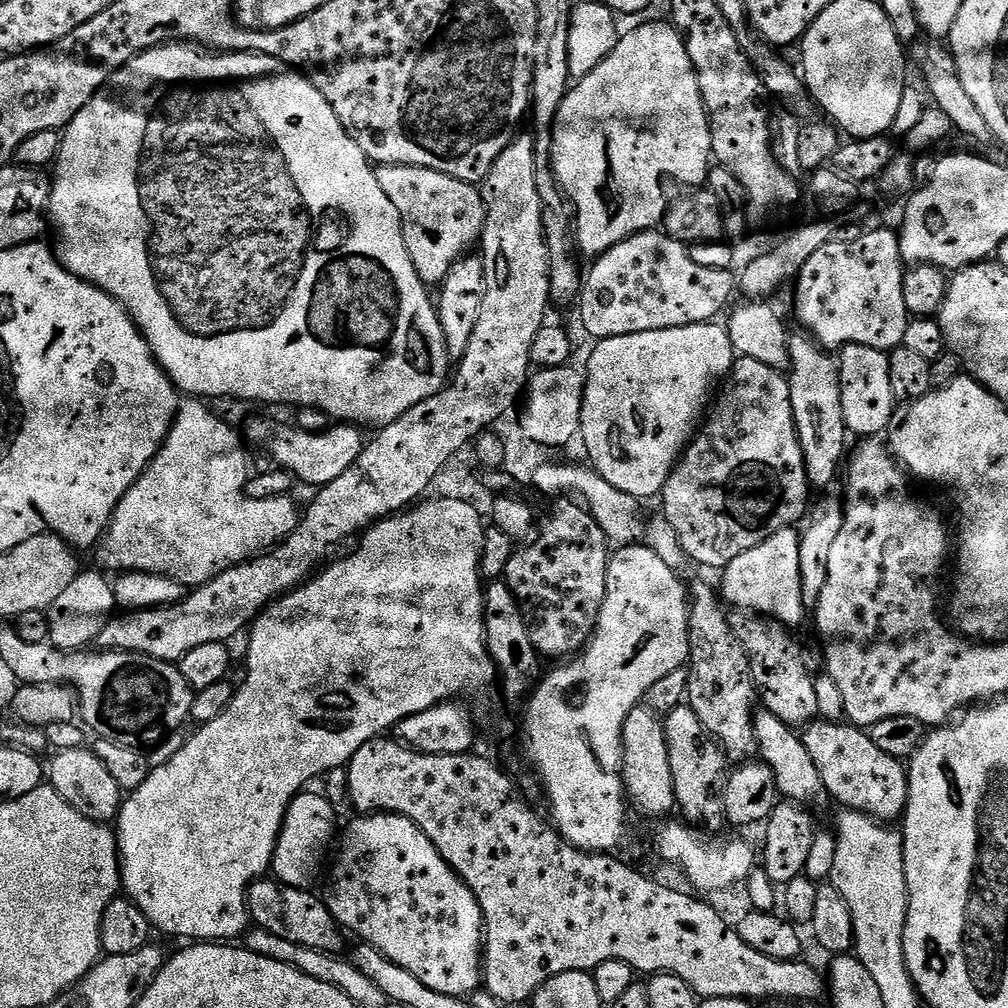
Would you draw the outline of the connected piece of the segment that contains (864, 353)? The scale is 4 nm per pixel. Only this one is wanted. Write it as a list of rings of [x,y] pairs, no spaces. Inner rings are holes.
[[[848,344],[838,352],[840,385],[842,386],[842,418],[844,427],[856,438],[876,438],[887,433],[898,402],[890,386],[888,353],[870,346]],[[880,432],[880,433],[879,433]]]

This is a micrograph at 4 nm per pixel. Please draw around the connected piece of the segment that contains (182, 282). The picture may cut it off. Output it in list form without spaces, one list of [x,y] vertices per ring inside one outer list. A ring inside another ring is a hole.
[[[173,42],[162,44],[159,48],[151,48],[145,52],[138,52],[125,68],[112,76],[109,83],[105,84],[87,106],[78,113],[68,127],[63,129],[60,141],[60,155],[55,161],[56,180],[51,181],[48,194],[47,219],[56,227],[56,236],[60,241],[54,244],[54,251],[60,258],[61,264],[78,278],[90,282],[106,294],[110,294],[130,314],[136,323],[136,329],[144,336],[150,346],[157,364],[162,371],[172,379],[173,384],[181,393],[192,398],[235,398],[245,402],[261,400],[264,404],[301,404],[304,408],[321,408],[328,416],[333,416],[333,421],[347,422],[353,426],[373,424],[373,429],[379,430],[384,425],[402,418],[406,410],[418,406],[426,398],[443,392],[450,380],[450,361],[446,350],[446,338],[442,334],[440,314],[437,305],[428,297],[429,289],[420,280],[418,270],[414,270],[414,262],[406,250],[406,242],[400,225],[398,210],[394,210],[394,202],[382,194],[382,186],[378,186],[378,178],[370,163],[368,155],[346,134],[342,122],[338,122],[338,114],[322,98],[322,94],[313,84],[300,75],[299,72],[269,56],[259,56],[257,52],[222,52],[215,53],[188,42]]]

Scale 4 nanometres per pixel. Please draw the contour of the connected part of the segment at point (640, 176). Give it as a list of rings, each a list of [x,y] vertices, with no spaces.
[[[671,23],[664,24],[640,24],[637,28],[626,31],[619,37],[613,52],[602,62],[595,66],[585,77],[575,81],[569,87],[566,98],[556,115],[556,121],[552,127],[552,163],[550,165],[556,182],[560,185],[567,203],[574,209],[574,231],[576,234],[576,246],[581,253],[589,258],[604,255],[606,250],[618,246],[626,238],[630,238],[639,232],[653,231],[663,221],[666,211],[665,201],[656,200],[660,196],[660,180],[677,180],[684,186],[700,186],[707,181],[710,165],[713,163],[712,139],[710,138],[710,126],[708,115],[702,102],[702,94],[698,90],[698,78],[694,66],[690,62],[690,54],[686,54],[684,38],[678,29]]]

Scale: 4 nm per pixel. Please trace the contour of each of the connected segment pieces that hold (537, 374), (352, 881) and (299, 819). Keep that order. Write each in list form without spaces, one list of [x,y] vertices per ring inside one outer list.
[[[572,366],[535,371],[526,384],[522,402],[521,424],[527,436],[549,450],[555,450],[574,438],[577,439],[584,401],[584,381],[583,373],[572,369]]]
[[[393,812],[360,814],[355,818],[357,820],[350,821],[348,829],[344,833],[342,831],[339,833],[338,842],[340,840],[340,845],[335,845],[336,857],[333,858],[332,856],[330,860],[330,866],[332,862],[332,873],[328,876],[328,896],[326,895],[330,914],[334,914],[336,923],[345,933],[351,934],[353,932],[357,936],[355,938],[357,941],[374,946],[374,950],[378,950],[383,956],[390,958],[390,962],[402,966],[402,970],[410,970],[410,974],[414,974],[414,978],[418,978],[418,982],[422,982],[422,986],[430,986],[430,990],[438,990],[438,994],[461,998],[471,997],[472,993],[477,991],[482,984],[482,953],[486,939],[484,915],[478,906],[478,898],[474,898],[470,886],[466,886],[464,879],[449,866],[446,858],[442,858],[442,854],[438,854],[434,842],[430,842],[430,838],[426,838],[426,834],[417,824],[410,822],[410,818],[399,816]]]
[[[312,790],[297,793],[288,807],[273,856],[272,872],[275,879],[291,888],[309,889],[312,886],[311,883],[317,878],[323,862],[325,865],[326,850],[328,846],[331,847],[336,834],[336,814],[333,806],[322,795],[308,791]]]

